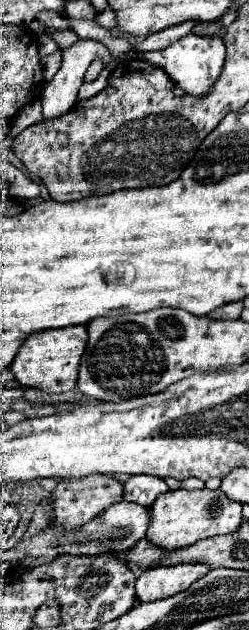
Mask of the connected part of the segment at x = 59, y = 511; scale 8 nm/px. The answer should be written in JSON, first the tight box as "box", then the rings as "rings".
{"box":[51,474,123,532],"rings":[[[95,474],[81,479],[61,479],[55,486],[55,490],[51,492],[51,500],[53,500],[51,526],[59,526],[61,532],[77,530],[77,526],[83,526],[85,522],[91,522],[97,514],[101,514],[105,506],[111,506],[113,502],[123,500],[123,482],[107,474]]]}

